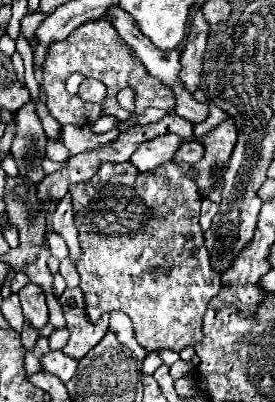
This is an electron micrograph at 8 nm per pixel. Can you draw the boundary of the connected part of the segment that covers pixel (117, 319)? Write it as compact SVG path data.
M112 313L110 315L110 331L114 331L118 335L118 339L134 352L140 361L143 361L147 357L146 350L135 339L132 323L130 323L128 315L124 315L124 313Z

